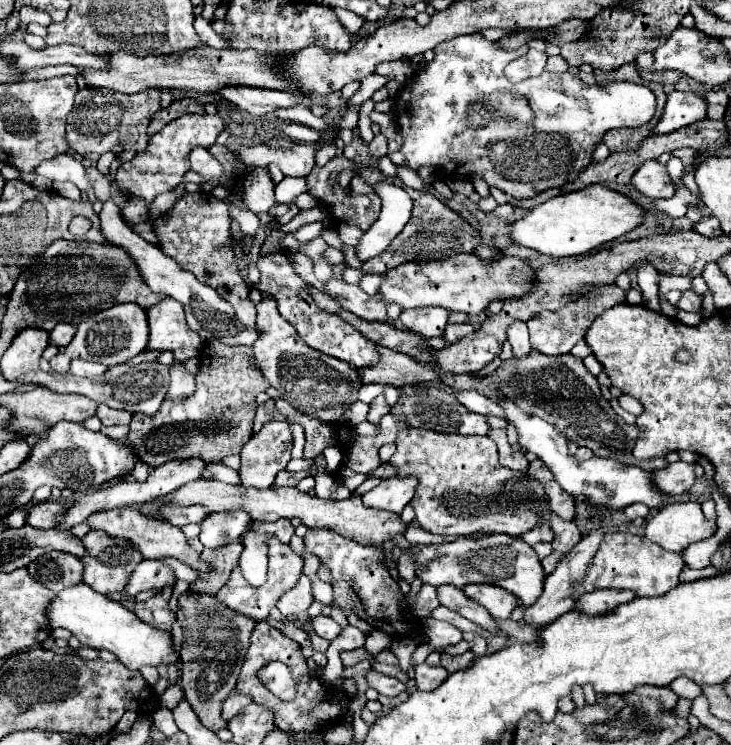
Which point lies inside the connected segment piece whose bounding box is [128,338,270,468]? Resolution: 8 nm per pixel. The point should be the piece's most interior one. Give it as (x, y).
(217, 421)

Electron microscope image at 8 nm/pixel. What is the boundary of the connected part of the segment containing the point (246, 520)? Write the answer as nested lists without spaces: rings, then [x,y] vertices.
[[[222,512],[222,514],[210,514],[202,522],[200,542],[206,548],[220,548],[230,544],[232,540],[240,538],[240,534],[250,524],[250,516],[246,512]]]

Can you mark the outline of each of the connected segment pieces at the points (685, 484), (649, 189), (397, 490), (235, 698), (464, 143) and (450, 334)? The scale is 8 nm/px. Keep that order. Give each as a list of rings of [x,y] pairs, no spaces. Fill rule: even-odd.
[[[682,460],[668,464],[668,468],[654,470],[654,484],[662,488],[668,496],[680,496],[694,484],[694,464],[686,464]]]
[[[648,160],[640,170],[632,176],[632,184],[650,198],[670,198],[674,194],[672,180],[666,172],[666,166],[658,160]]]
[[[414,476],[386,478],[374,490],[366,492],[362,496],[362,502],[370,508],[400,514],[402,508],[414,498],[416,488],[418,488],[418,480],[414,480]]]
[[[233,689],[228,699],[225,701],[222,709],[222,717],[224,720],[230,720],[230,718],[234,718],[242,708],[248,706],[252,700],[250,700],[250,696],[240,694]]]
[[[470,34],[442,42],[434,52],[434,62],[416,74],[396,100],[398,126],[404,138],[400,152],[408,160],[406,166],[412,170],[420,166],[442,166],[452,176],[482,174],[490,186],[500,188],[512,198],[532,198],[548,188],[574,180],[590,164],[594,146],[608,130],[644,126],[656,112],[654,92],[634,82],[612,82],[598,88],[584,84],[580,76],[570,72],[542,72],[538,78],[528,78],[520,84],[508,82],[504,78],[506,64],[526,54],[528,46],[506,52],[480,34]]]
[[[446,324],[446,332],[444,332],[444,340],[448,344],[454,344],[466,336],[474,332],[472,324]]]

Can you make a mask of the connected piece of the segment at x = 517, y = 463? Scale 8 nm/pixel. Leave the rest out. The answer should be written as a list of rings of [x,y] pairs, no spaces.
[[[490,430],[488,436],[498,444],[498,452],[500,452],[500,464],[510,468],[510,470],[518,470],[518,472],[528,472],[528,460],[520,450],[514,450],[506,438],[506,430]]]

